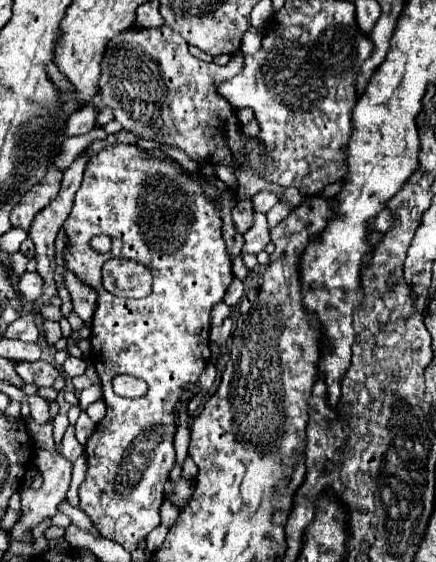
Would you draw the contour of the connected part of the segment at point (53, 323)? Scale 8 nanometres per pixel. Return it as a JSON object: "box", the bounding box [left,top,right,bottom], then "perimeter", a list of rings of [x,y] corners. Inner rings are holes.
{"box":[42,320,62,344],"perimeter":[[[44,320],[42,328],[44,328],[44,336],[46,336],[48,344],[56,344],[62,338],[62,330],[60,330],[58,320]]]}

